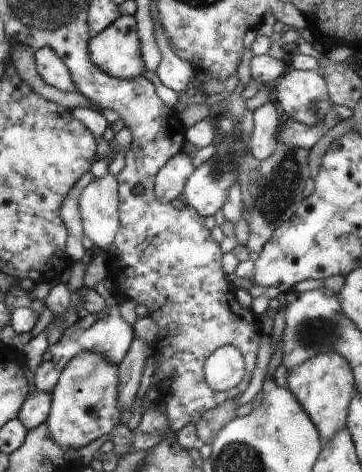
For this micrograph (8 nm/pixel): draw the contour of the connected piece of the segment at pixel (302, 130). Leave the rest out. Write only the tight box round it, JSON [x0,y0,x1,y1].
[278,105,339,150]

